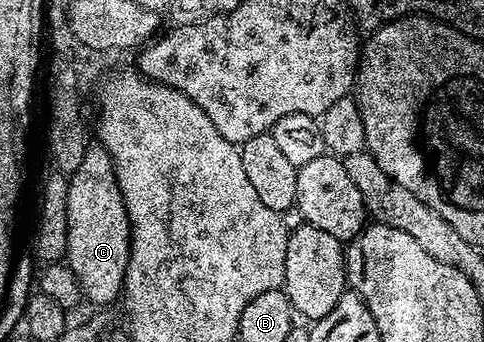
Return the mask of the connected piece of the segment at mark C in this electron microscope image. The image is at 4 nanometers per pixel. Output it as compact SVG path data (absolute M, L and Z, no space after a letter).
M98 142L88 143L81 166L67 182L67 254L65 263L73 270L80 293L95 304L111 304L120 299L131 253L131 222L119 189L113 158Z

